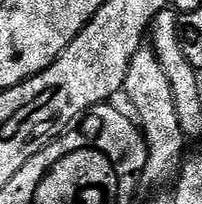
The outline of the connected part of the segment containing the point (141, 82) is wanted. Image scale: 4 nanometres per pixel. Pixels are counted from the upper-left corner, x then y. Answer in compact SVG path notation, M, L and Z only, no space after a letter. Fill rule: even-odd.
M141 45L134 53L126 69L123 94L128 95L133 109L136 110L135 118L144 136L144 142L148 145L148 156L142 176L143 186L144 183L148 187L164 187L167 183L169 186L180 174L180 168L186 158L186 136L182 133L182 125L178 125L178 109L174 109L174 93L170 89L170 81L151 46Z

